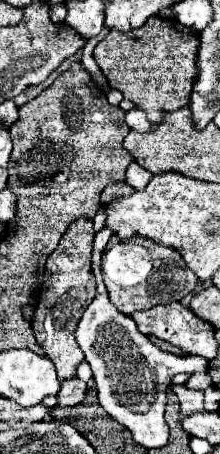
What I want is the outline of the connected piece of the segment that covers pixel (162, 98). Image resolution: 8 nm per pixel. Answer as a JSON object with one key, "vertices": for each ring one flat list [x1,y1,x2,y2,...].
{"vertices":[[152,16,144,26,122,34,118,30,108,32,108,36,94,48,94,58,110,82,110,88,120,90,126,100,132,100,146,118,158,124,164,112,178,110,188,104,198,54,198,34,180,26,174,18]]}

